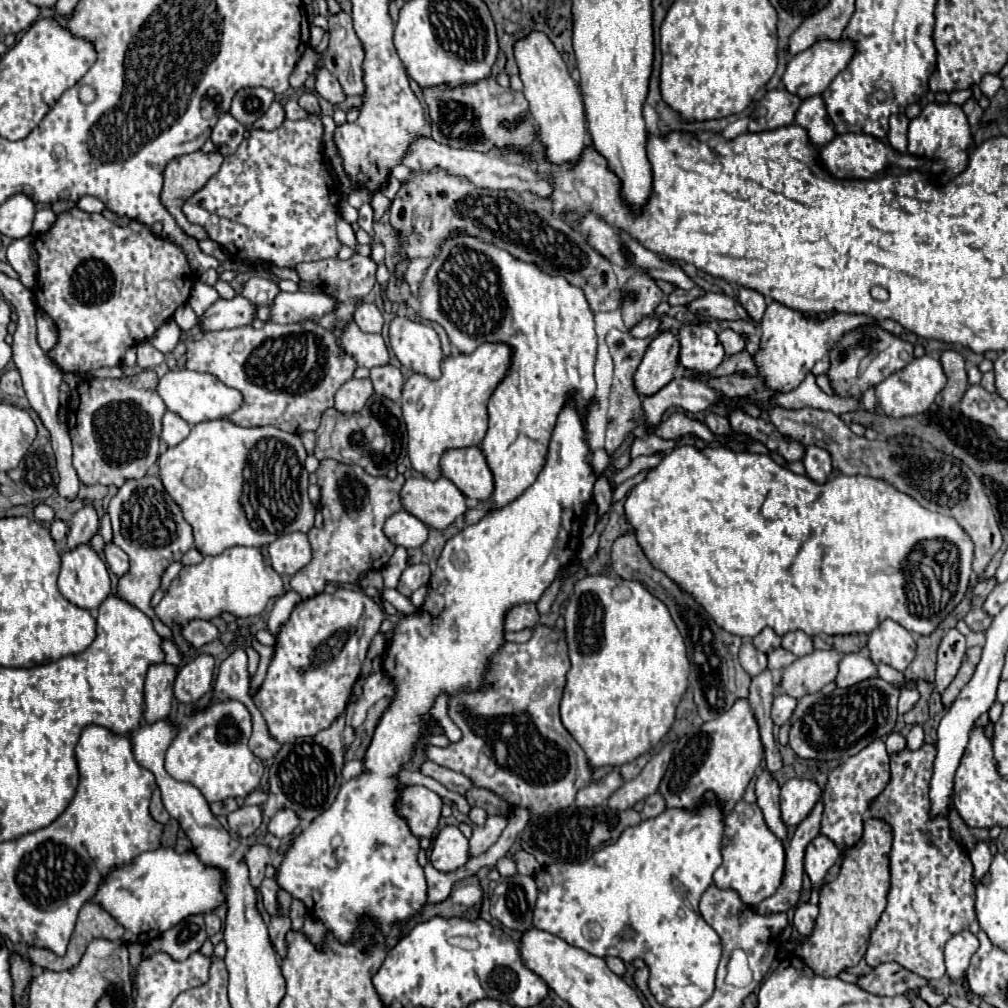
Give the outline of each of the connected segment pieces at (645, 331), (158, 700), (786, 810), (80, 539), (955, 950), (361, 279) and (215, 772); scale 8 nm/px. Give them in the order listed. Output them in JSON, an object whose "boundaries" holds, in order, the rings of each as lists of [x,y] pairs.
{"boundaries":[[[[645,317],[645,319],[641,319],[641,323],[637,323],[629,329],[629,333],[633,337],[649,337],[649,335],[655,335],[657,331],[659,331],[657,317]]],[[[165,661],[149,665],[145,677],[145,713],[143,713],[145,723],[155,723],[169,715],[175,675],[177,675],[177,667]]],[[[789,779],[781,787],[781,819],[787,827],[799,825],[821,797],[817,783],[807,779]]],[[[87,503],[83,509],[79,509],[73,515],[73,523],[71,523],[71,531],[69,531],[65,547],[73,549],[79,543],[89,543],[91,535],[97,531],[97,527],[99,527],[97,511],[95,511],[95,507],[91,503]]],[[[963,931],[957,933],[955,937],[949,939],[949,943],[945,945],[945,965],[947,965],[947,977],[955,983],[961,981],[971,955],[977,951],[979,941],[971,931]]],[[[353,255],[351,259],[343,261],[343,259],[323,259],[323,261],[315,261],[315,263],[299,263],[295,267],[297,275],[301,281],[311,283],[315,287],[321,287],[325,293],[335,293],[335,299],[341,301],[341,307],[337,311],[337,319],[335,319],[335,327],[343,327],[347,321],[353,319],[353,311],[357,307],[357,303],[373,289],[375,285],[375,271],[377,265],[371,257],[361,257],[361,255]]],[[[229,699],[219,705],[211,705],[193,717],[183,717],[181,731],[167,749],[165,769],[173,779],[195,785],[207,803],[223,801],[227,797],[243,799],[259,785],[263,777],[261,759],[247,747],[249,735],[251,715],[243,703]]]]}

